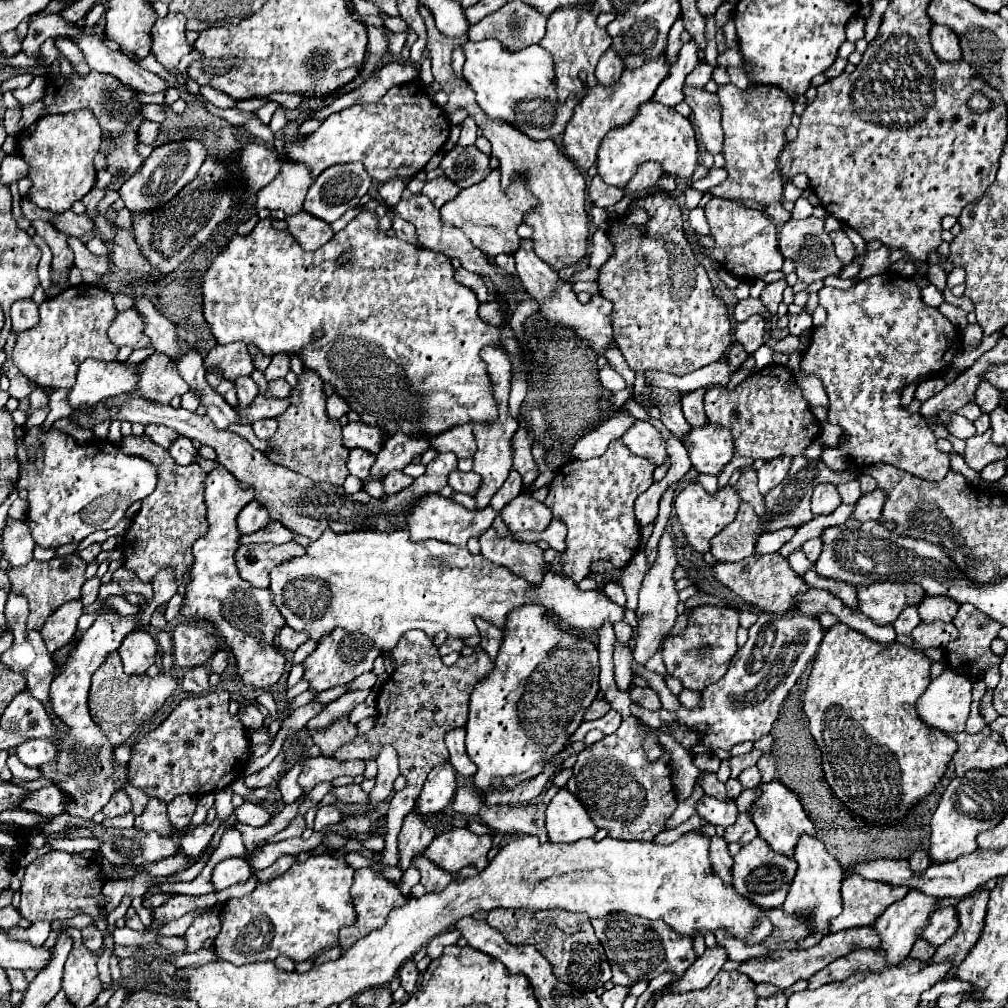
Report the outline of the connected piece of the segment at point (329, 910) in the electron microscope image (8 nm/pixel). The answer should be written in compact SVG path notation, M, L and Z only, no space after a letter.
M326 851L306 861L296 861L284 875L256 885L252 893L240 899L226 901L220 911L222 929L214 939L216 955L234 965L274 961L278 955L300 963L318 951L338 945L338 931L356 921L350 897L352 877L354 869L346 859Z

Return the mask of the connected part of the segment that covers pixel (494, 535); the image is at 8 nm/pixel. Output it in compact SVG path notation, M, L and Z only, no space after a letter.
M494 527L486 529L480 537L482 555L494 565L504 565L512 569L516 575L526 577L530 583L540 583L542 575L550 567L542 559L542 549L536 543L516 541L512 535L500 537Z

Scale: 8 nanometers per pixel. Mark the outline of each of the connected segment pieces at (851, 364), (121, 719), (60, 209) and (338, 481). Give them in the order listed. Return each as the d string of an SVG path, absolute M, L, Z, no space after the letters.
M916 271L916 275L910 279L894 273L880 273L860 281L846 291L822 287L818 291L818 297L820 305L828 311L828 317L824 325L812 331L810 345L800 361L800 369L818 375L824 383L824 389L830 397L826 421L832 425L840 425L842 433L846 435L846 439L838 445L842 455L852 459L858 467L890 463L922 479L942 481L950 469L950 457L938 451L936 435L932 433L930 425L920 415L912 415L900 405L904 387L916 381L932 379L934 373L938 377L938 373L946 371L946 367L952 365L952 359L958 351L960 333L956 333L956 325L948 317L944 317L938 307L928 307L922 301L922 279L924 275L920 271Z
M118 651L110 653L106 661L92 675L92 687L88 695L88 707L94 723L106 733L112 745L126 741L144 721L150 721L152 715L164 705L164 701L174 693L176 679L170 673L160 673L158 677L150 675L128 675L124 673Z
M88 109L82 111L74 111L74 113L64 113L64 115L44 115L42 119L38 119L36 123L32 123L30 127L26 127L20 135L18 135L18 153L20 157L28 163L30 171L28 171L28 179L32 181L30 187L30 201L42 209L54 211L54 213L64 213L66 209L72 207L74 201L82 199L96 183L96 167L94 167L94 155L100 149L102 143L102 129L94 117L94 113L90 113Z
M306 369L304 375L298 379L298 387L292 391L290 401L290 409L276 417L278 431L270 437L268 449L264 453L272 463L288 467L294 473L310 477L312 481L326 481L340 487L348 477L348 449L342 445L340 423L326 417L326 395L322 391L322 379Z

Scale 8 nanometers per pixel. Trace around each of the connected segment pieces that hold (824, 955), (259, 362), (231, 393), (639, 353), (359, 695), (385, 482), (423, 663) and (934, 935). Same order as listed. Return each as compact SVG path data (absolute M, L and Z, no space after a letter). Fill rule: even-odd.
M866 925L862 929L846 929L842 933L832 933L826 935L818 945L814 945L812 949L802 949L802 951L774 951L766 961L746 961L740 971L746 973L754 983L772 983L778 989L788 989L790 985L794 985L798 979L810 979L814 973L818 973L820 969L824 969L826 965L830 965L834 959L844 957L846 953L854 951L854 949L878 949L880 945L880 937L876 933L876 929L872 925Z
M248 345L248 353L252 355L252 361L254 361L254 367L258 369L258 371L264 371L266 367L268 367L268 363L270 363L270 357L266 357L258 347L254 347L254 345Z
M208 373L206 381L226 399L228 405L232 405L232 407L238 405L238 401L236 401L236 389L234 389L234 383L232 383L232 381L228 381L228 379L224 379L224 377L218 377L218 375L214 375L214 373Z
M646 161L638 167L638 173L624 187L626 195L638 195L644 189L650 191L650 195L634 197L622 217L610 217L608 237L614 241L614 257L610 257L610 261L600 267L598 287L600 295L614 303L612 325L618 337L618 349L622 351L630 369L638 373L656 369L664 373L686 375L722 357L724 349L730 345L730 317L722 299L714 295L708 273L702 267L698 255L694 253L694 245L684 231L684 219L678 201L666 191L652 191L662 177L662 165ZM632 209L644 209L650 219L642 225L628 225L626 217ZM642 229L646 229L646 237L640 235Z
M352 691L352 693L344 693L342 697L338 697L336 701L328 703L316 717L312 717L306 727L308 729L324 729L326 725L350 715L350 711L358 705L364 703L364 699L368 697L370 691Z
M390 471L390 473L382 479L382 487L384 487L384 493L390 495L390 493L398 493L400 489L408 487L412 481L414 481L414 479L408 477L408 475L404 475L402 471Z
M422 631L406 633L400 645L390 651L390 655L396 663L396 669L378 693L376 725L370 729L370 733L357 735L350 745L344 745L338 753L334 753L334 757L368 761L376 759L382 745L392 745L398 751L400 774L404 775L407 786L397 791L391 800L386 816L386 847L382 853L382 861L386 865L398 867L398 833L402 819L408 811L412 811L428 773L448 757L444 735L454 727L466 725L470 693L478 681L492 673L494 663L484 651L476 651L474 655L460 657L458 663L446 667L432 639Z
M940 907L930 917L930 925L922 933L926 941L930 941L934 947L946 943L954 933L958 931L958 913L956 907Z

